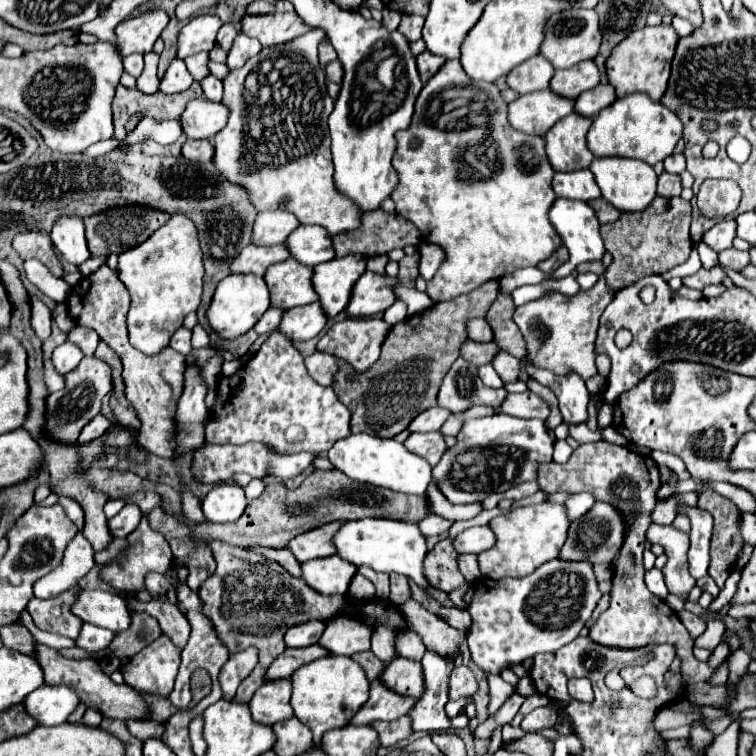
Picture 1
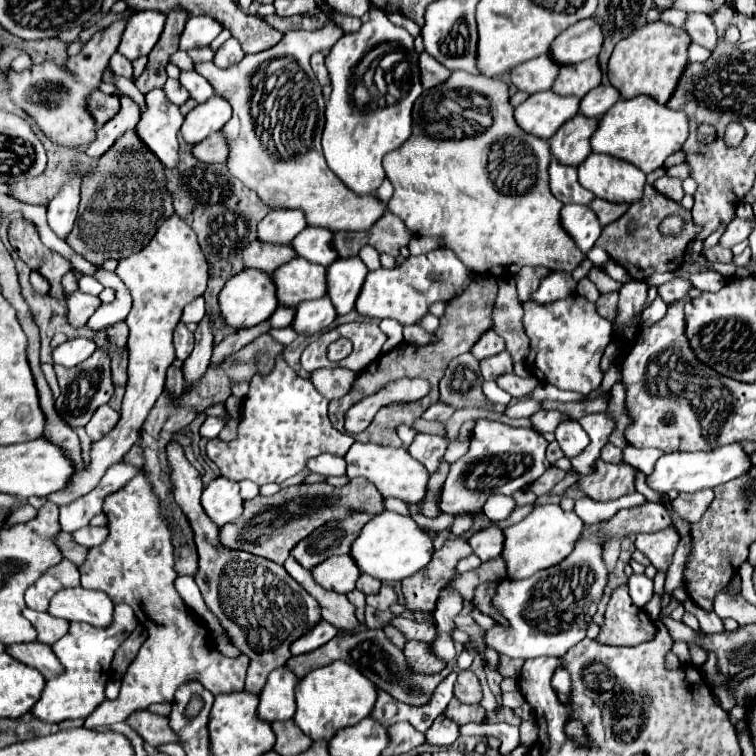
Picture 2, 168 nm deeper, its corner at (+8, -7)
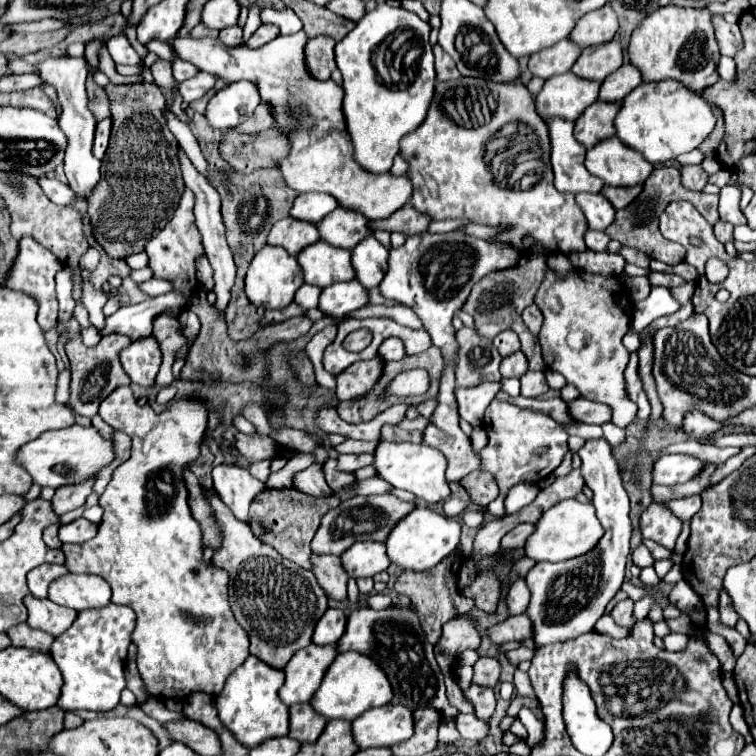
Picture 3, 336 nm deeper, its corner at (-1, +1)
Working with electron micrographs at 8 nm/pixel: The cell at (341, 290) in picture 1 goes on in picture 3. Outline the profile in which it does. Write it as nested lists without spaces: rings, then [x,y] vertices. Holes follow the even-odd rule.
[[[369,234],[363,242],[359,242],[353,248],[355,278],[365,288],[379,286],[383,274],[387,272],[387,258],[389,258],[389,248],[385,248],[379,240],[375,240],[373,234]]]

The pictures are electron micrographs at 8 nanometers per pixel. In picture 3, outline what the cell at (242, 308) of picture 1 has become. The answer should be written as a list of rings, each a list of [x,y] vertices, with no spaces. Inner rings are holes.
[[[265,246],[255,254],[255,258],[253,258],[253,262],[247,270],[245,294],[247,294],[249,302],[255,304],[255,306],[263,306],[263,308],[269,308],[269,310],[285,308],[293,302],[293,296],[295,296],[295,292],[299,290],[301,284],[303,284],[303,272],[301,272],[297,258],[287,254],[283,248]]]

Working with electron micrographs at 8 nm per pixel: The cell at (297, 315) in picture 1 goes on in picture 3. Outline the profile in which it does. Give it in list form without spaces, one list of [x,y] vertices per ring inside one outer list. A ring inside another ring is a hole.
[[[333,282],[331,286],[323,288],[319,298],[319,308],[329,316],[343,316],[351,310],[357,310],[369,302],[369,292],[359,286],[359,282]]]

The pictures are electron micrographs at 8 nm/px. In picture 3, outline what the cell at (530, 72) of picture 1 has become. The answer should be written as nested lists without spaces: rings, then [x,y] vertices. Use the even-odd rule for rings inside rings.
[[[565,38],[541,52],[535,52],[529,58],[529,70],[535,76],[541,76],[547,80],[555,74],[569,72],[571,66],[575,64],[575,60],[579,58],[579,54],[581,54],[581,48],[575,42],[571,42],[569,38]]]

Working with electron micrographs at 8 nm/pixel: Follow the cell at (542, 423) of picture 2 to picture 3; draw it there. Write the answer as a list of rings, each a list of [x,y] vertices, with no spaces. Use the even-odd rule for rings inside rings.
[[[577,398],[569,404],[569,412],[577,422],[583,424],[605,424],[611,422],[611,408],[599,402],[591,402],[587,398]]]

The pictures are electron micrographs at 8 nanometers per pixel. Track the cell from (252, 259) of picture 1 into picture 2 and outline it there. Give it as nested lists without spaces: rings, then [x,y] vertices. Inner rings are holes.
[[[254,240],[242,252],[242,262],[244,262],[244,268],[256,268],[266,274],[272,274],[276,268],[290,262],[294,256],[296,256],[296,252],[292,246],[264,244],[260,240]]]

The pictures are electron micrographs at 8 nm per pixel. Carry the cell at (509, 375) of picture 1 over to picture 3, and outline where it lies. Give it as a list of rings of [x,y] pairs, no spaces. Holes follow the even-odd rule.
[[[527,372],[521,378],[521,396],[525,398],[539,398],[549,390],[547,380],[545,380],[545,372]]]

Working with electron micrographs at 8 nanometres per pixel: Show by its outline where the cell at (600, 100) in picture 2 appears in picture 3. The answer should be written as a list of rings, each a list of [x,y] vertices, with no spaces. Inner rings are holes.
[[[623,64],[619,70],[615,70],[609,78],[601,82],[601,94],[599,100],[605,102],[621,102],[633,88],[637,88],[643,82],[641,72],[633,64]]]

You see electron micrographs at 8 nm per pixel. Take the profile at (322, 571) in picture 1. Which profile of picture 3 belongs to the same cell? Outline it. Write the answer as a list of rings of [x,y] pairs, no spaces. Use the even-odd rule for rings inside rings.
[[[357,542],[343,552],[341,560],[347,574],[353,578],[369,578],[387,570],[391,564],[387,558],[387,548],[381,542]]]

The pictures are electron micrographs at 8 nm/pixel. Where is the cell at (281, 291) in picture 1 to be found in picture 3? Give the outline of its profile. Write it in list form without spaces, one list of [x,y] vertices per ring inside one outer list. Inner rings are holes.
[[[323,240],[307,246],[297,260],[303,268],[305,282],[321,288],[339,280],[351,280],[355,274],[355,270],[351,270],[351,250],[331,246]]]

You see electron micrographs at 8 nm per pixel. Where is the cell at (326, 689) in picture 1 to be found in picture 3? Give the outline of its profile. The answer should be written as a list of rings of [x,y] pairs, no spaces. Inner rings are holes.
[[[347,652],[347,654],[339,654],[335,662],[329,666],[319,690],[311,698],[311,706],[315,708],[317,714],[325,716],[327,720],[335,720],[335,718],[355,720],[365,710],[389,704],[391,700],[393,700],[391,684],[383,674],[383,670],[379,670],[377,662],[371,662],[371,658],[367,658],[365,654]]]

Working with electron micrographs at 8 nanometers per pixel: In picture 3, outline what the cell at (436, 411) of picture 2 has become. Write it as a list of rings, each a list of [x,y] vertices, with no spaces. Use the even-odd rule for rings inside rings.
[[[481,382],[479,386],[471,388],[457,388],[455,396],[459,402],[459,414],[471,426],[479,426],[483,422],[485,408],[501,390],[501,382]]]

